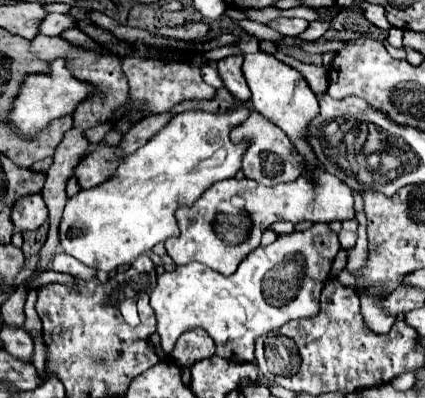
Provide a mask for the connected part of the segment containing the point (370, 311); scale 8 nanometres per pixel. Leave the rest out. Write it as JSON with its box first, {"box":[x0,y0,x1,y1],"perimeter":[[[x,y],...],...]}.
{"box":[361,295,395,333],"perimeter":[[[361,295],[361,315],[365,319],[365,325],[373,331],[373,333],[389,333],[391,325],[395,323],[395,317],[387,315],[377,303],[381,299],[379,297],[369,297],[369,295]]]}

